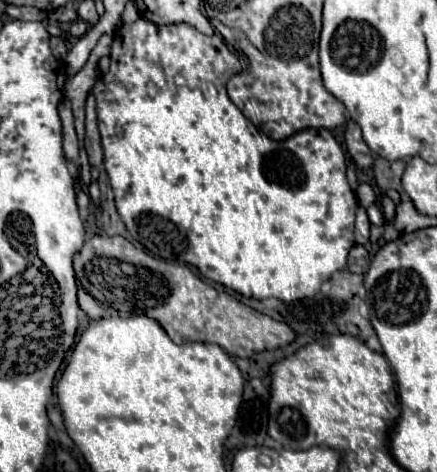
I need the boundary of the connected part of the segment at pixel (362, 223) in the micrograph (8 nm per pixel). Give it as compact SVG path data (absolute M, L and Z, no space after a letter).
M360 208L358 214L356 214L354 234L356 234L356 242L358 242L358 244L366 244L366 242L370 240L370 220L368 220L364 208Z

